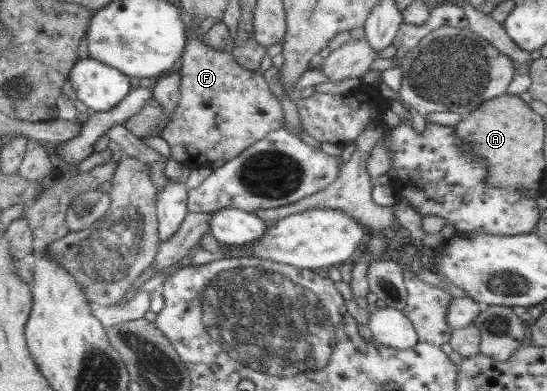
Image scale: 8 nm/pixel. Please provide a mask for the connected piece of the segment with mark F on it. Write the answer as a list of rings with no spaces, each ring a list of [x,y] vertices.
[[[192,18],[191,39],[186,43],[180,65],[180,99],[175,112],[169,117],[161,138],[168,142],[172,160],[178,160],[188,169],[196,169],[211,164],[218,159],[230,161],[240,155],[247,147],[262,140],[270,132],[284,128],[285,113],[282,104],[268,88],[268,82],[258,71],[243,69],[232,54],[225,50],[214,50],[204,42],[204,34],[198,34],[202,23],[200,18]]]

